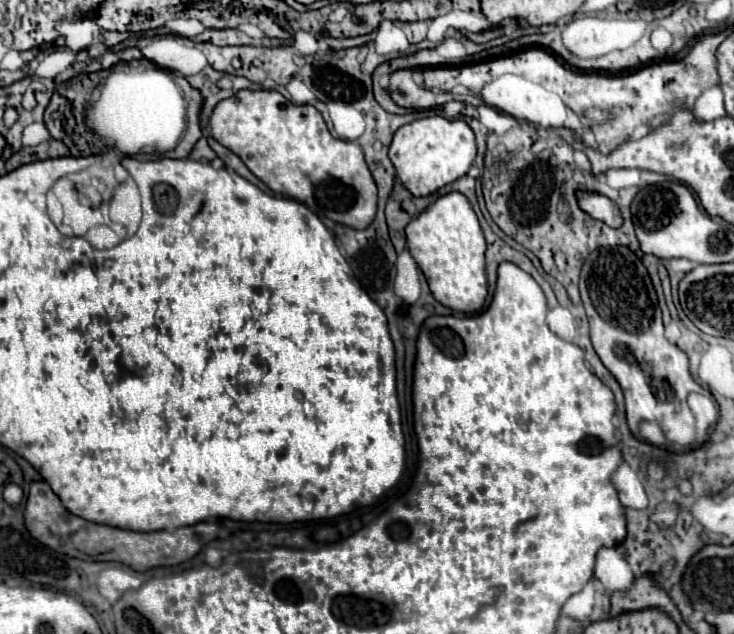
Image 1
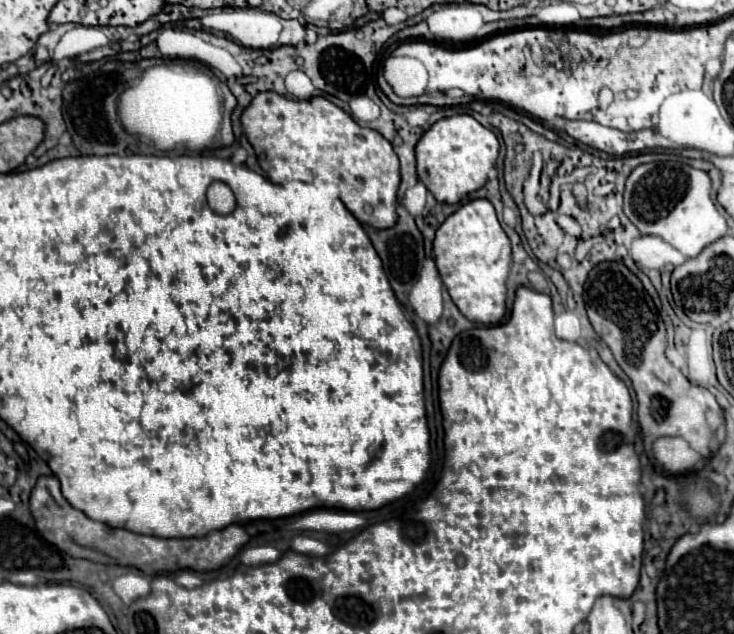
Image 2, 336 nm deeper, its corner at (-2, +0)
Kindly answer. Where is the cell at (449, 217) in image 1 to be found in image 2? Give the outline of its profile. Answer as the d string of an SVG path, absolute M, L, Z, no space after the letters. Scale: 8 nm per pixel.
M477 198L453 212L435 232L435 264L459 312L481 324L497 324L505 314L505 280L511 266L511 244L489 200Z

